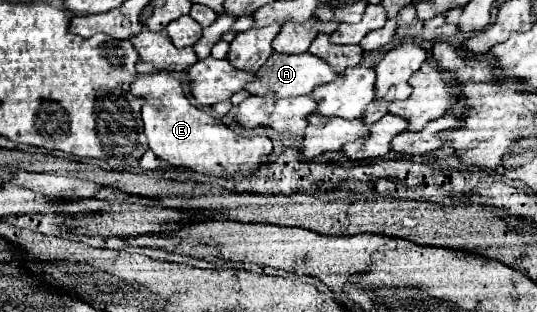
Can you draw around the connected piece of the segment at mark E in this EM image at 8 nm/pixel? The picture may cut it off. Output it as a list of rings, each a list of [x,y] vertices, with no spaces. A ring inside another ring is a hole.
[[[169,72],[137,74],[131,84],[131,94],[145,100],[141,114],[149,148],[171,166],[191,168],[201,174],[231,176],[237,170],[253,172],[273,150],[273,144],[267,136],[241,136],[215,116],[207,114],[203,108],[193,106],[181,88],[181,82]]]

